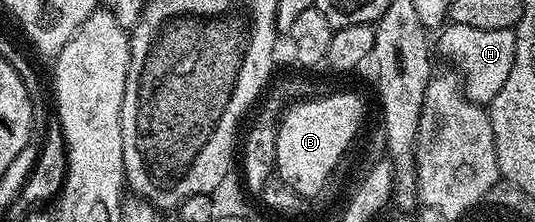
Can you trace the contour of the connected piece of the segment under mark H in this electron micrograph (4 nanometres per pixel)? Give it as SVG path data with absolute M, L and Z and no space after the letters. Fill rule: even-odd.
M448 23L438 33L437 52L451 60L450 67L458 72L463 82L463 90L474 104L487 106L505 86L505 80L513 68L515 57L515 34L510 28L505 30L477 30L477 26L461 26Z

